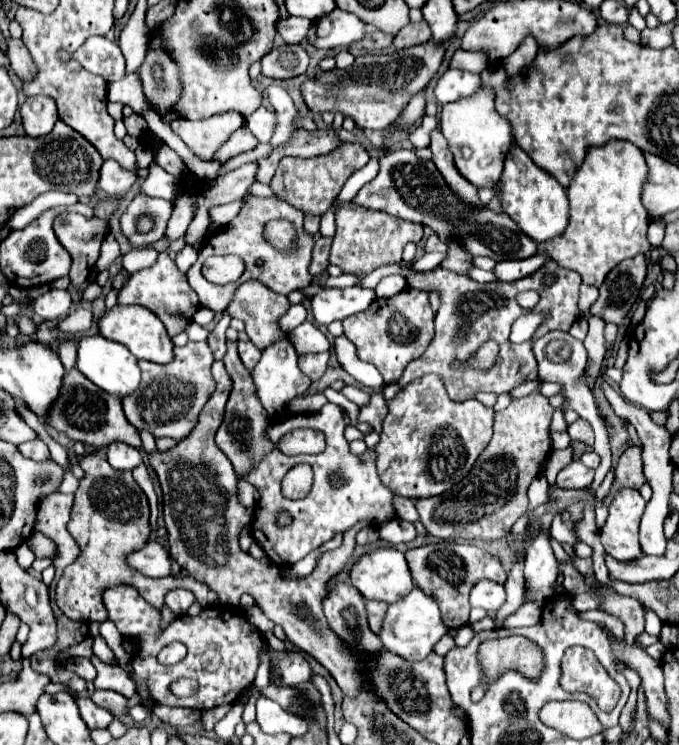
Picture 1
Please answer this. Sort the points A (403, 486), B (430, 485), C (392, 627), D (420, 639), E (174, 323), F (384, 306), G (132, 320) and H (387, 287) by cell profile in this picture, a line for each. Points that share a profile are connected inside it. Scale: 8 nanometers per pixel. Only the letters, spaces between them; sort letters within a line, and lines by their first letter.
A B
C D
E
F
G
H

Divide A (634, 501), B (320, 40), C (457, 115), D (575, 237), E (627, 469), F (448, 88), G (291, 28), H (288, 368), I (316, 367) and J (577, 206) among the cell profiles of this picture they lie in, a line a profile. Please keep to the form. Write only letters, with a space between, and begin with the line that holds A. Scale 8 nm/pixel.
A
B
C
D J
E
F
G
H
I

